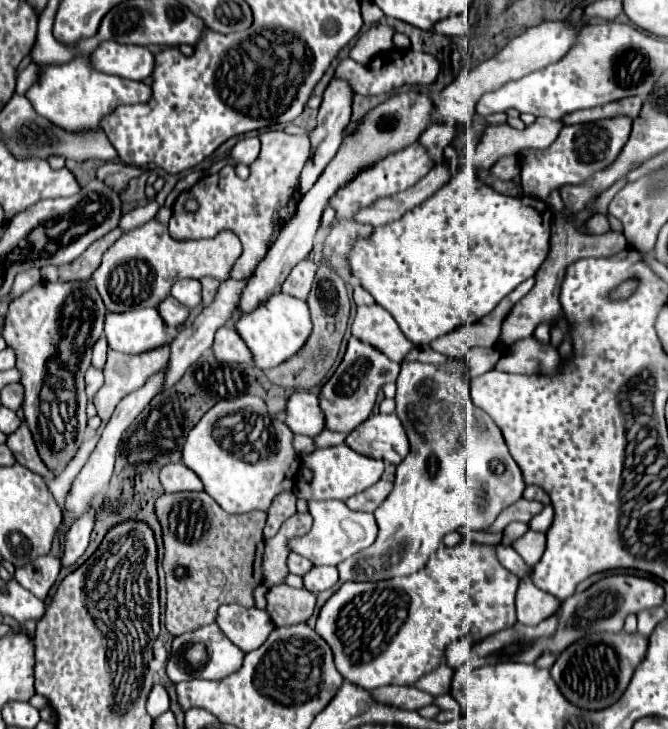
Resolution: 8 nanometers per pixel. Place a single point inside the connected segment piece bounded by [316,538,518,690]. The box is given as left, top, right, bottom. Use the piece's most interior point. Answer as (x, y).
(381, 633)

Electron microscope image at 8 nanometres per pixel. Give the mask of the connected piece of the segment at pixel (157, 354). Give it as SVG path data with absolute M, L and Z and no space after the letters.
M156 348L152 352L144 352L142 356L130 356L130 354L122 354L122 352L108 352L108 362L104 366L104 386L98 390L98 394L94 396L94 406L98 410L98 416L102 418L102 422L108 422L114 408L118 406L118 402L128 396L130 392L142 388L142 384L146 384L146 380L150 376L154 376L154 372L160 372L166 364L168 364L168 354L170 348Z

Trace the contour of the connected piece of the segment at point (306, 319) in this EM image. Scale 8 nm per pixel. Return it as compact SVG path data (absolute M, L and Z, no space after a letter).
M284 292L270 296L270 300L250 314L242 314L242 318L236 324L238 334L248 344L248 348L254 354L254 366L256 368L274 368L282 362L286 362L290 356L298 354L302 344L310 338L312 332L312 320L310 320L310 308L306 308L306 302L286 296Z

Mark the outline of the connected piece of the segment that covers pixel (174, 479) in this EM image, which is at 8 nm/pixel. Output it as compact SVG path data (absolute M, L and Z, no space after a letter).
M176 462L176 464L166 464L160 470L160 482L166 492L202 492L202 480L198 478L196 472L186 468L186 464Z

